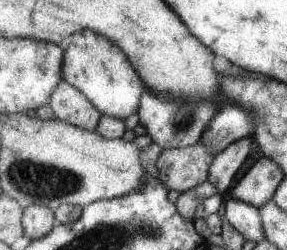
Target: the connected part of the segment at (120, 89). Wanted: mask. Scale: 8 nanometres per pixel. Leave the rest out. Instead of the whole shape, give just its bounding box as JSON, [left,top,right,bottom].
[63,30,145,120]

